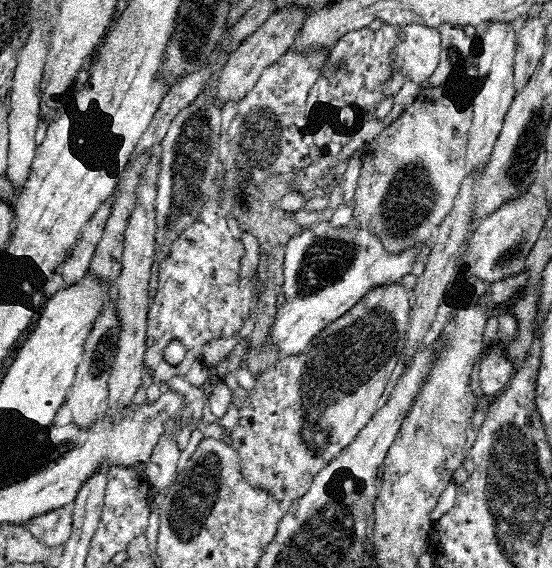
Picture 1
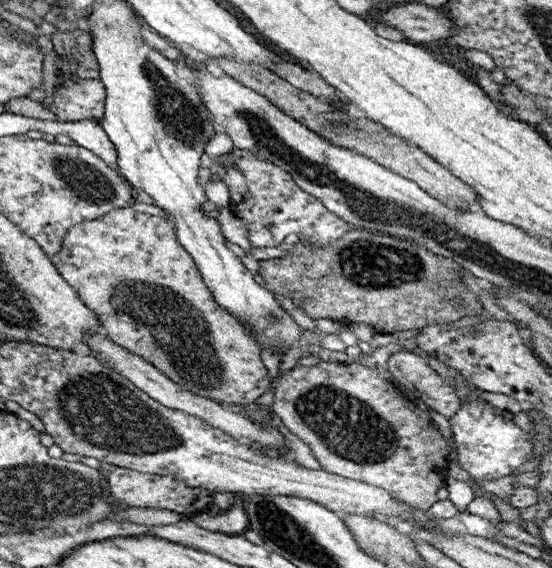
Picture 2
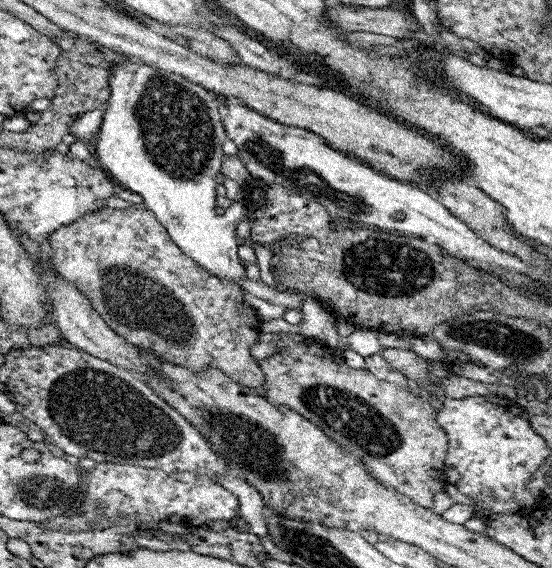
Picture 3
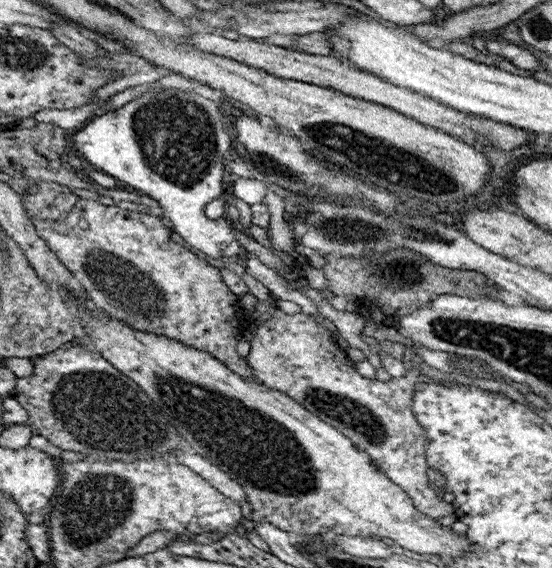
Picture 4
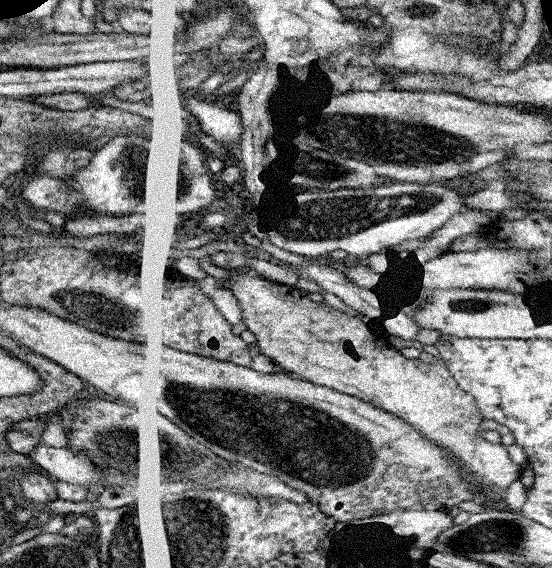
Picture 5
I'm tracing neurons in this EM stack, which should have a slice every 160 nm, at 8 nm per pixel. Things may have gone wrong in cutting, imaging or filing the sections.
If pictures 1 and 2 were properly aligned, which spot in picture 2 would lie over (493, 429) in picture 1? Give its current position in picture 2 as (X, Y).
(102, 479)

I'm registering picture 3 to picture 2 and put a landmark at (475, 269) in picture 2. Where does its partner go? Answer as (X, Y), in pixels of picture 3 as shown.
(475, 269)

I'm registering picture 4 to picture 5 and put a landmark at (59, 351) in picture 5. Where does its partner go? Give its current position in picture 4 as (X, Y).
(72, 301)

